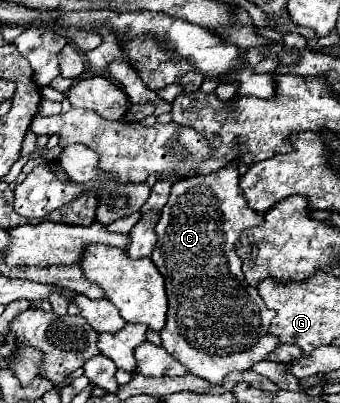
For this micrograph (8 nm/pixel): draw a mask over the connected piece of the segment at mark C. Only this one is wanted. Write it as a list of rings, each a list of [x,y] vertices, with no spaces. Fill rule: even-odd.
[[[232,160],[230,166],[214,170],[206,176],[176,180],[166,206],[160,212],[160,220],[156,224],[158,242],[152,252],[152,262],[164,276],[168,292],[168,324],[160,332],[162,346],[192,374],[212,384],[220,384],[232,372],[250,370],[256,362],[266,360],[280,346],[280,340],[268,332],[272,310],[264,306],[258,288],[246,286],[242,258],[236,252],[240,234],[252,226],[264,224],[264,214],[252,210],[240,190],[238,168],[240,164]]]

